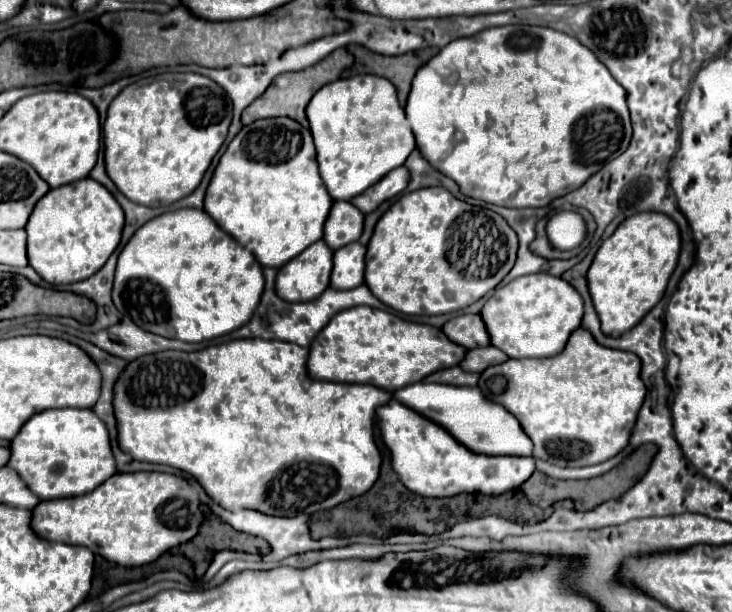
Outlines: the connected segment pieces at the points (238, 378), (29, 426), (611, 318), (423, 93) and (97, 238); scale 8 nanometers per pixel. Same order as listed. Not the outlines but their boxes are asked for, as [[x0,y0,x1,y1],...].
[[114,340,392,516],[8,408,116,500],[588,212,680,336],[404,26,632,208],[26,178,124,286]]

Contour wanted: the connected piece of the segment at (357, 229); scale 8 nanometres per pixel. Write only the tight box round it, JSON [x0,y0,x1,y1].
[324,200,364,250]

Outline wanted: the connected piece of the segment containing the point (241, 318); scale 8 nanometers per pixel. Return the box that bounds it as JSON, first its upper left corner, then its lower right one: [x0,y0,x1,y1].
[112,208,262,342]

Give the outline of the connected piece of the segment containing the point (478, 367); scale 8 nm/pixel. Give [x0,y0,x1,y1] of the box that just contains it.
[458,346,506,372]

